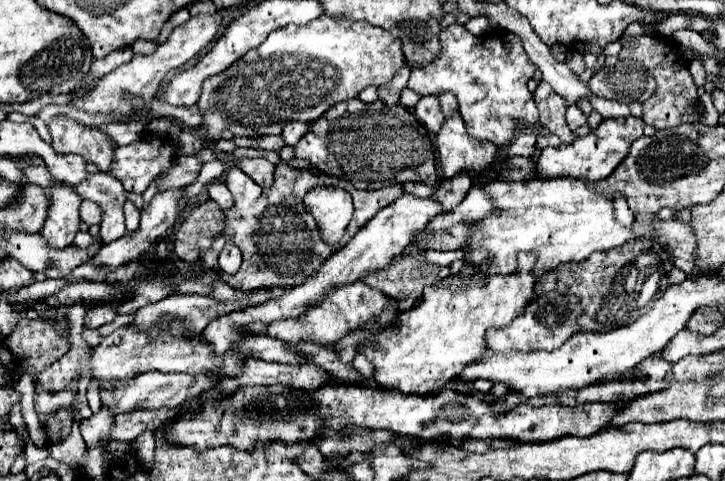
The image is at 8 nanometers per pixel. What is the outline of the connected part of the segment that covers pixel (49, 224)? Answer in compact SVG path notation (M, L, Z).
M53 180L53 184L45 188L45 196L49 200L49 208L45 224L39 230L39 234L53 248L65 248L73 242L81 226L79 220L81 198L71 184L61 180Z

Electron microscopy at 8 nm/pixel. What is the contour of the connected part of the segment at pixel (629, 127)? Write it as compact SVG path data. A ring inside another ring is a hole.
M629 116L623 120L603 120L595 130L591 130L587 136L577 138L575 142L559 148L545 148L537 160L537 166L533 170L533 178L547 178L547 176L581 176L589 182L605 180L617 164L627 154L627 148L631 146L631 140L643 136L645 122L641 118Z

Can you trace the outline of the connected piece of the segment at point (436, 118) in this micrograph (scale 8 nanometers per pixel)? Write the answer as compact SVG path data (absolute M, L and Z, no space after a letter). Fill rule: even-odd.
M421 96L413 112L415 112L415 118L427 126L427 130L439 132L439 124L443 124L443 114L439 108L437 96Z

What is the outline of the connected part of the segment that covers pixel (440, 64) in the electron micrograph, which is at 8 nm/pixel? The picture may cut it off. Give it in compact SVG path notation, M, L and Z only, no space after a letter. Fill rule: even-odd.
M451 24L441 32L439 40L443 54L439 54L427 68L411 72L409 88L413 92L453 92L459 100L459 114L465 120L467 132L477 140L489 140L497 146L505 146L515 138L515 124L537 124L539 112L533 94L527 88L535 64L531 64L515 34L503 32L503 36L473 36L465 26Z

